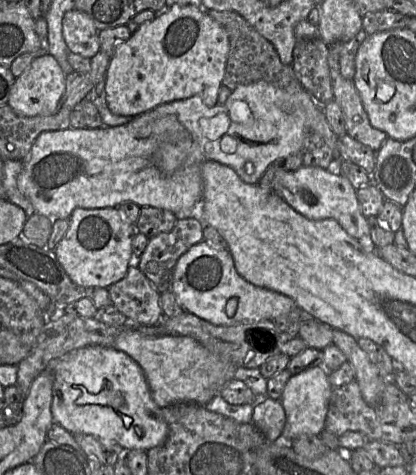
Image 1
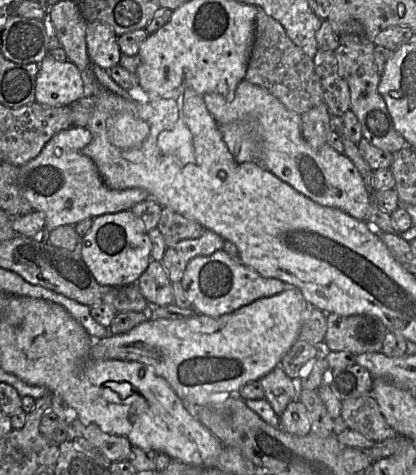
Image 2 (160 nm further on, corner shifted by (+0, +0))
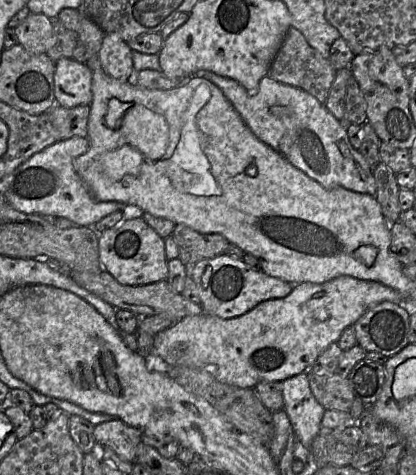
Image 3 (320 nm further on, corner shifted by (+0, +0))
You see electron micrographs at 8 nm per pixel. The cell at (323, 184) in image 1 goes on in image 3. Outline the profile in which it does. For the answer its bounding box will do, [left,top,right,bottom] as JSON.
[128,70,375,196]

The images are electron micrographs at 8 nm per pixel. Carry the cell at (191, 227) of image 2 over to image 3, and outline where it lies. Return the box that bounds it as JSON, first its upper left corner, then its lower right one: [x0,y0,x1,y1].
[172,224,229,268]

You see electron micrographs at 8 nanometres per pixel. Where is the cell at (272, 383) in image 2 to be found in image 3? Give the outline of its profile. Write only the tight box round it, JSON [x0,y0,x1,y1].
[282,373,326,450]

